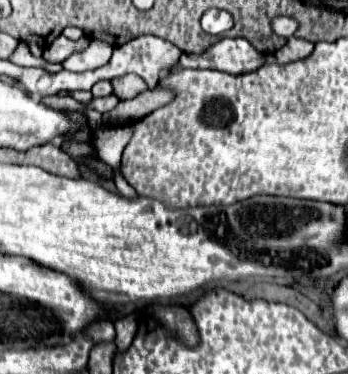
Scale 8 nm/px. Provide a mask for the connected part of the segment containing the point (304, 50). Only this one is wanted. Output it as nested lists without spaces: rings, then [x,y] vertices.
[[[289,37],[287,45],[283,49],[279,49],[277,53],[273,53],[273,57],[277,57],[277,65],[287,65],[287,63],[293,63],[297,59],[305,59],[311,53],[313,53],[313,43],[309,43],[305,39]]]

